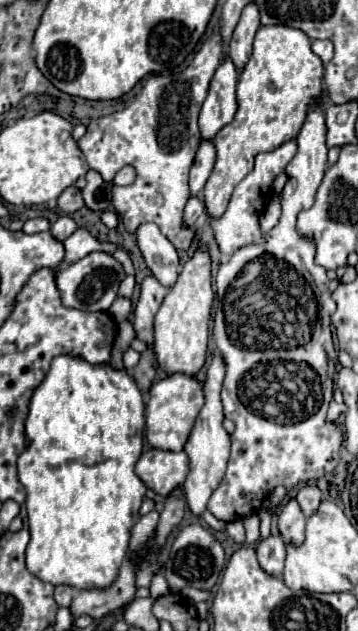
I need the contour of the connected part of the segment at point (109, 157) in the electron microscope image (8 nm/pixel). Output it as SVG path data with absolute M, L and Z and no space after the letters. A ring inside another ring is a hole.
M213 33L179 77L151 75L139 97L135 97L123 111L93 119L85 137L79 141L79 149L83 151L87 165L107 183L113 181L121 167L135 167L137 179L133 185L113 187L113 207L121 215L129 233L135 233L141 223L153 221L175 249L189 249L195 231L183 227L183 209L189 199L189 169L201 145L197 117L219 63L221 37L219 33Z

